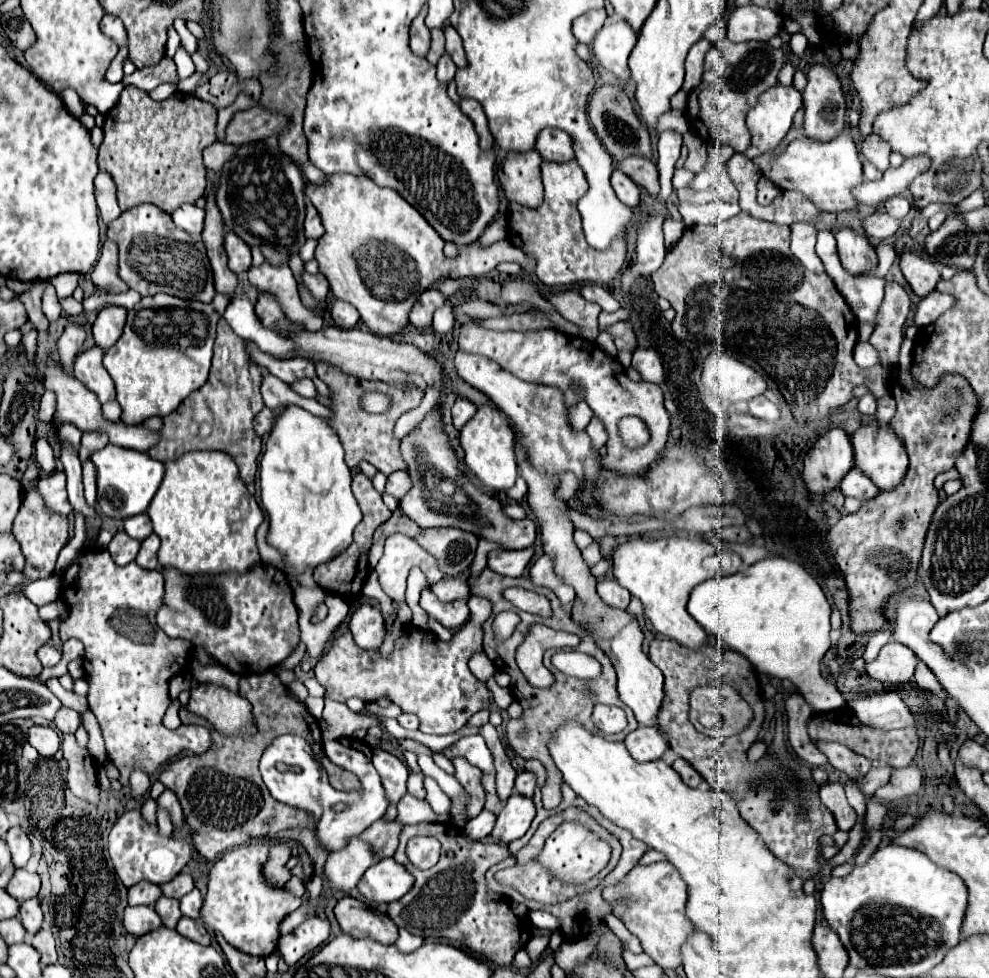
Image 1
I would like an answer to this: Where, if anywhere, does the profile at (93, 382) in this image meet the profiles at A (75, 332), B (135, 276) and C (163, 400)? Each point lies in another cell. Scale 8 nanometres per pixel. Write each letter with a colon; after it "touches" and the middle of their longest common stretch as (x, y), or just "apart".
A: touches (73, 361)
B: apart
C: touches (109, 374)

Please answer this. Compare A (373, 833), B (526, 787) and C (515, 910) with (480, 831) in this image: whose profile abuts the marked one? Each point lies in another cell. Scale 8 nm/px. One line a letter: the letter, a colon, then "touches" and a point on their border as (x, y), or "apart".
A: apart
B: apart
C: touches (468, 836)

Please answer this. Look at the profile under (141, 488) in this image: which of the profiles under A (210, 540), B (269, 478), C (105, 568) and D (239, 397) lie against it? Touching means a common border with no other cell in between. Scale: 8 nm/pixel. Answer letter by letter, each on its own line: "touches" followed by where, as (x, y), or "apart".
A: touches (158, 486)
B: apart
C: apart
D: touches (154, 458)

